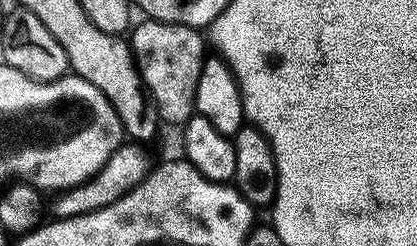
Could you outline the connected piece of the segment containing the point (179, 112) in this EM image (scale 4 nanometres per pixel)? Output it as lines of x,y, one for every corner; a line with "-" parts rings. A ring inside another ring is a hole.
147,18
129,32
128,42
134,53
134,65
138,68
138,77
143,88
148,92
163,124
178,123
184,125
196,114
196,85
200,85
200,69
203,59
207,58
208,51
202,44
199,28
180,25
179,23
162,23
159,19

